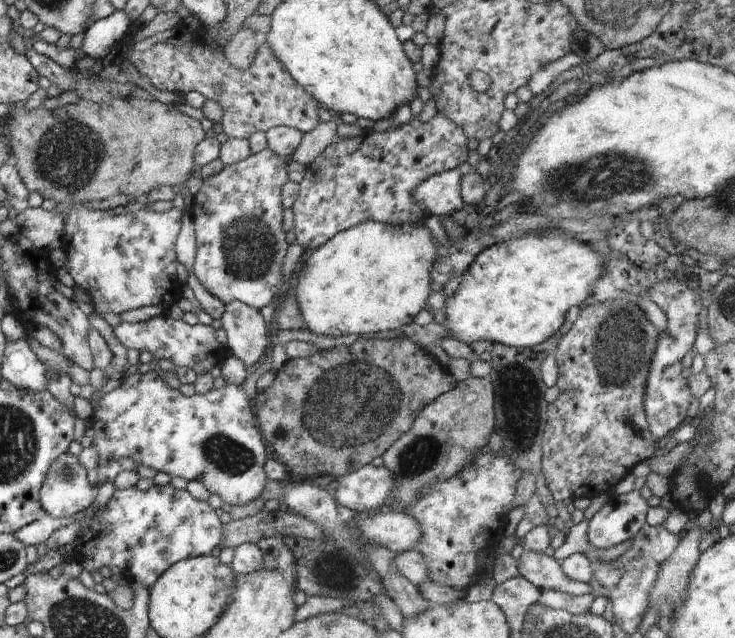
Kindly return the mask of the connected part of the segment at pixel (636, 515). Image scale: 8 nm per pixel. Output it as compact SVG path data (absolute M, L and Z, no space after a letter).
M638 491L615 495L589 520L588 540L596 548L612 548L640 532L646 524L647 502Z

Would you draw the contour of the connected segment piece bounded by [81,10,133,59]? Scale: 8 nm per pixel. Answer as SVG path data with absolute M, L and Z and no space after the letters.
M123 10L95 21L84 32L81 46L83 55L104 59L114 46L119 45L132 25L133 22Z

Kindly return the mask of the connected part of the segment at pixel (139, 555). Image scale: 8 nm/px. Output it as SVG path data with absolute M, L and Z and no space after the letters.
M154 485L141 491L135 486L118 489L106 505L100 507L89 525L72 542L70 559L78 560L83 570L99 572L102 566L124 573L129 582L138 582L148 590L178 561L210 555L223 544L225 518L219 518L207 502L196 500L187 489Z

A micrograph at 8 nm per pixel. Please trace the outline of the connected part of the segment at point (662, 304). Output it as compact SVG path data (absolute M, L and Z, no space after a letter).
M674 275L655 282L649 288L649 296L654 304L658 304L668 321L666 330L657 336L657 347L651 356L643 398L649 429L657 441L668 436L670 432L673 433L688 419L686 412L694 399L687 382L691 373L688 360L693 354L696 326L699 323L698 314L703 308L698 292L690 290L684 281Z

